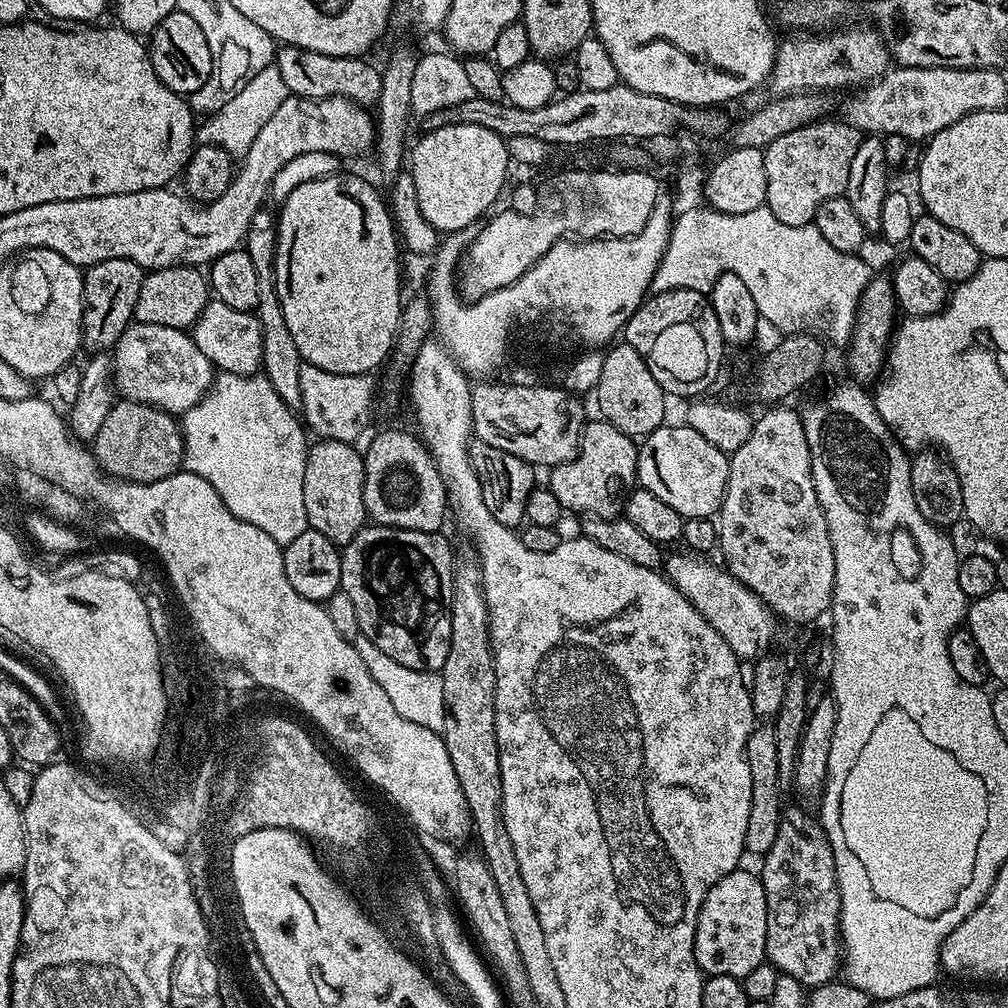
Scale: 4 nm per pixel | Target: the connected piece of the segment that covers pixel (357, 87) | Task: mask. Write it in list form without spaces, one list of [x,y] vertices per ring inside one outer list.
[[[285,44],[277,51],[274,64],[280,69],[289,93],[305,96],[307,100],[325,100],[331,96],[341,96],[356,104],[372,106],[379,101],[382,90],[381,69],[367,64],[367,59],[358,56],[331,56],[318,54],[314,50]]]

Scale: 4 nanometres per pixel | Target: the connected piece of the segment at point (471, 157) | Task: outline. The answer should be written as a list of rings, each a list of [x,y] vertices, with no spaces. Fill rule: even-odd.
[[[476,125],[443,126],[423,133],[420,138],[410,148],[410,171],[414,178],[414,190],[418,190],[418,210],[422,210],[422,218],[426,218],[426,222],[430,222],[437,232],[460,232],[470,227],[500,196],[510,169],[506,140],[494,131]]]

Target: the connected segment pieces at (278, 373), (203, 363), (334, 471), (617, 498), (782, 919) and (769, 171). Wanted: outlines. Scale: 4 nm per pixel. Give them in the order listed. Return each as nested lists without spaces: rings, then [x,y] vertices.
[[[261,208],[251,219],[250,230],[245,236],[244,249],[250,254],[250,260],[258,277],[258,306],[255,313],[263,328],[262,370],[271,385],[274,386],[274,390],[278,391],[278,396],[286,402],[288,408],[296,412],[302,407],[300,370],[303,361],[298,354],[294,338],[291,337],[290,330],[286,327],[286,320],[282,315],[281,303],[277,296],[275,272],[277,227],[275,215],[273,213],[271,215],[266,208]]]
[[[132,322],[114,347],[114,387],[123,399],[153,404],[163,412],[183,414],[212,387],[212,363],[185,329]]]
[[[317,439],[309,447],[306,474],[302,482],[302,502],[306,502],[308,527],[337,546],[343,546],[365,527],[364,457],[351,443]]]
[[[603,418],[589,419],[580,440],[580,453],[574,459],[551,469],[550,489],[564,510],[584,512],[585,517],[615,520],[623,513],[629,492],[637,487],[636,459],[638,444],[635,439],[618,430]]]
[[[803,807],[783,813],[774,846],[762,857],[758,875],[766,890],[766,950],[767,963],[773,964],[789,980],[805,986],[830,984],[837,979],[842,968],[842,941],[840,939],[840,891],[836,877],[836,863],[832,843],[824,832],[823,823],[811,820]]]
[[[821,118],[815,124],[807,124],[798,130],[790,130],[790,134],[782,134],[770,146],[763,149],[766,162],[766,207],[772,211],[778,222],[786,222],[786,226],[802,226],[815,221],[818,206],[826,202],[826,198],[834,198],[847,193],[850,178],[850,162],[854,162],[854,154],[858,154],[858,146],[862,139],[859,128],[843,119]]]

